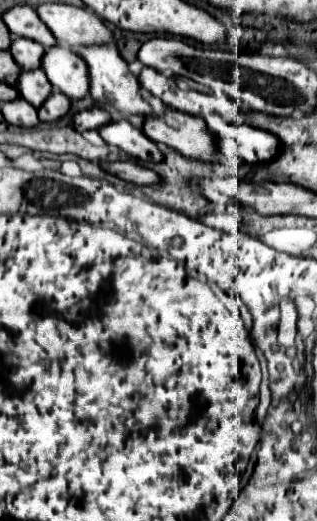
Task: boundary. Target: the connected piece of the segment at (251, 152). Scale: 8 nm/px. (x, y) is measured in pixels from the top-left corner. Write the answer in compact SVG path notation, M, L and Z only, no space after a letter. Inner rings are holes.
M209 115L209 129L217 137L223 155L227 147L235 147L245 163L269 163L279 155L279 139L267 131L243 123L225 123L219 115Z

